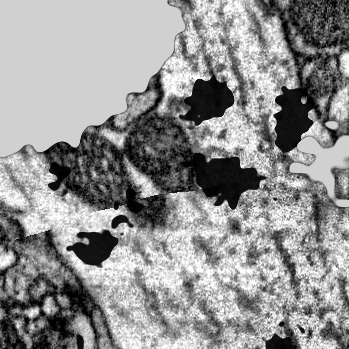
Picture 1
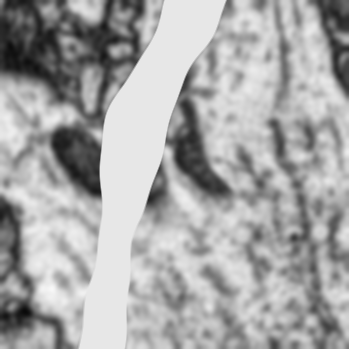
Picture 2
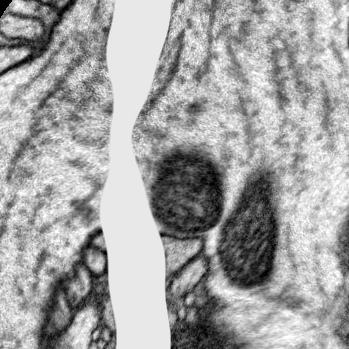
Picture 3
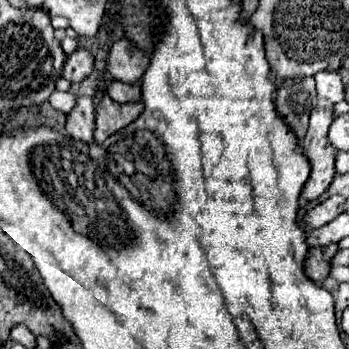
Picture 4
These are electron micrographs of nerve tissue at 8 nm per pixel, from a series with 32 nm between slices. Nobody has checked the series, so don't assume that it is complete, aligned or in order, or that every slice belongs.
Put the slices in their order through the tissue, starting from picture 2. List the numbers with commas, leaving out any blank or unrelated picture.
2, 3, 1, 4

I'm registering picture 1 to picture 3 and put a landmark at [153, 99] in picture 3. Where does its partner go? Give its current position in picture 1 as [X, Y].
[266, 205]

